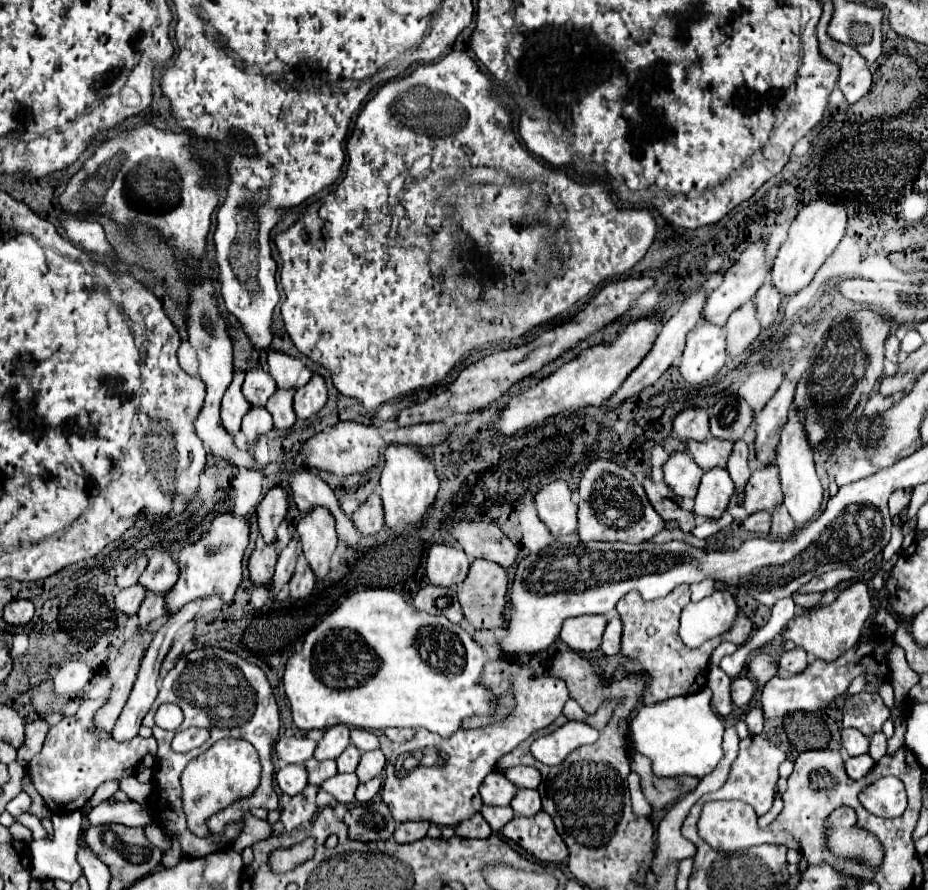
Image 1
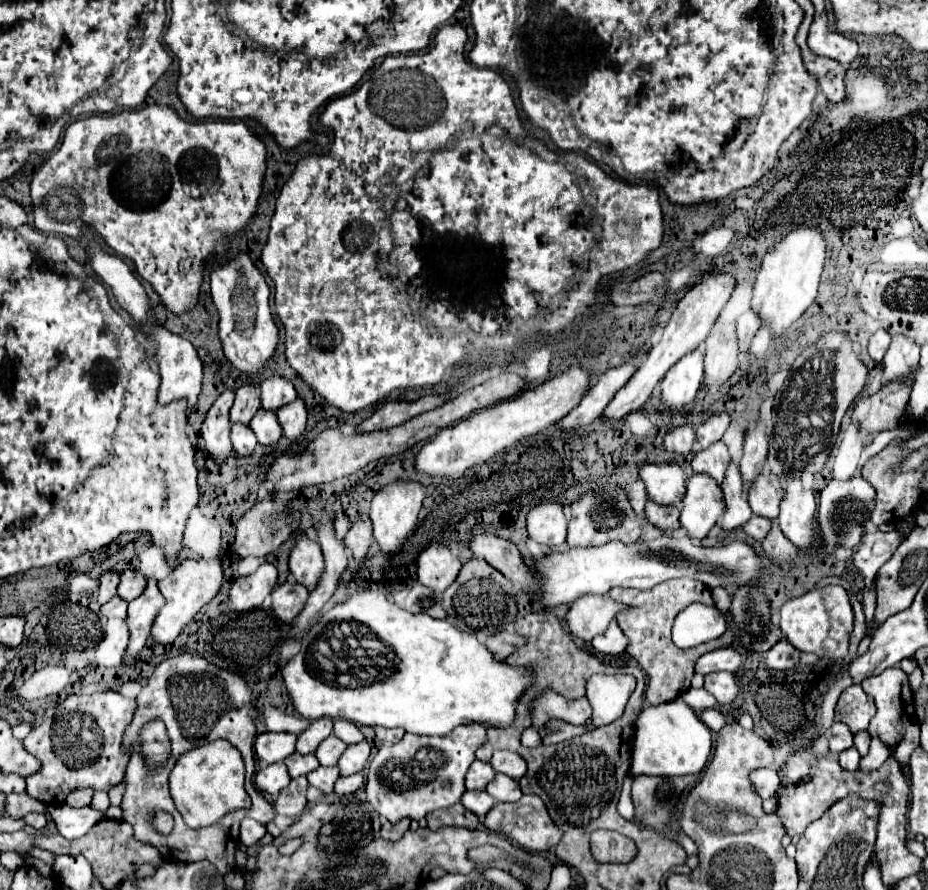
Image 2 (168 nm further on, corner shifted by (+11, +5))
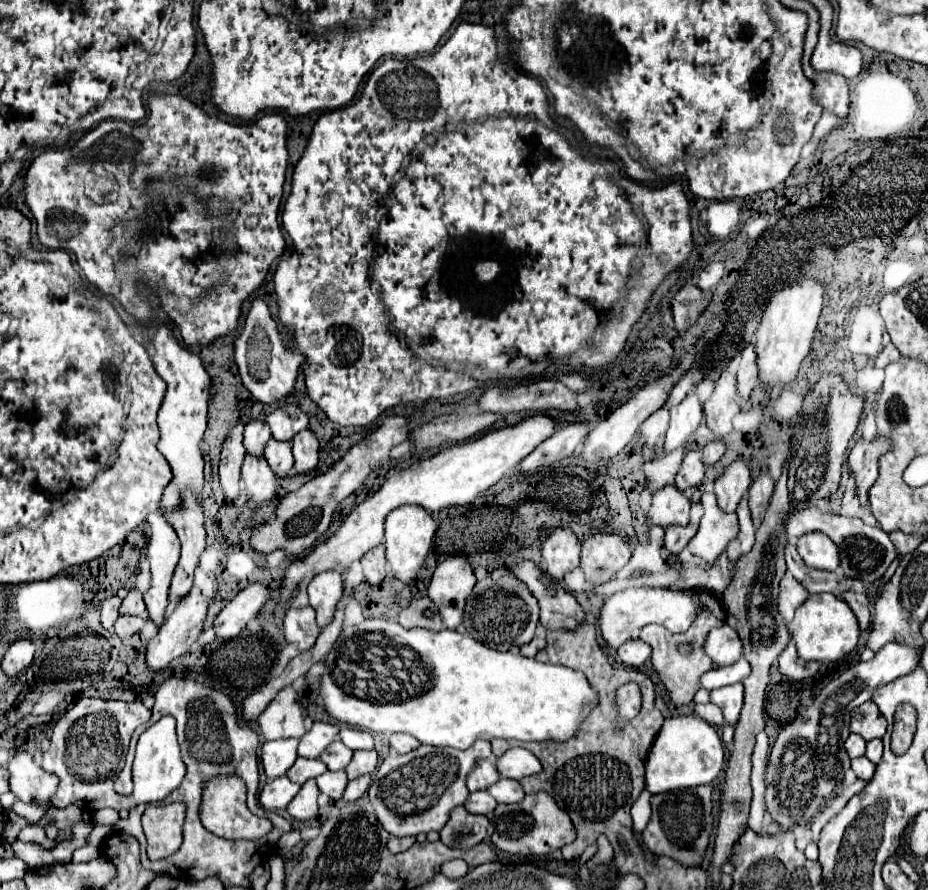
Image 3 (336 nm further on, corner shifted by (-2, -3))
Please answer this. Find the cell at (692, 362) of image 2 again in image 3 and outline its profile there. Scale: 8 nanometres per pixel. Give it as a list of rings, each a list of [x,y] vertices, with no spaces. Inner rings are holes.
[[[688,393],[686,399],[670,409],[670,427],[666,433],[664,453],[678,449],[690,435],[702,425],[702,405],[694,393]]]

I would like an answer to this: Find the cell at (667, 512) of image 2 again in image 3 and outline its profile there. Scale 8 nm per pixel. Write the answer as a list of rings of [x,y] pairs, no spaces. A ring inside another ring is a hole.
[[[686,525],[686,527],[668,527],[666,529],[666,549],[672,555],[678,555],[688,543],[690,539],[696,535],[696,525]]]

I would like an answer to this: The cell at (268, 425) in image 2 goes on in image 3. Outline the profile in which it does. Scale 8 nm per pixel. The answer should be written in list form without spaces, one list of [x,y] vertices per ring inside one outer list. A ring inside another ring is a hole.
[[[270,439],[266,449],[264,449],[264,457],[270,465],[270,469],[284,479],[288,473],[292,473],[292,465],[294,465],[294,457],[292,457],[292,449],[286,441],[274,441]]]

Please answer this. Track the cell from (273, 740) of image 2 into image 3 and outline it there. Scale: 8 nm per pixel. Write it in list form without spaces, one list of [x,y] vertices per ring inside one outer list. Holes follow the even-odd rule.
[[[278,739],[278,741],[266,741],[262,745],[260,759],[268,779],[286,775],[286,771],[294,765],[298,757],[296,747],[298,747],[298,739]]]

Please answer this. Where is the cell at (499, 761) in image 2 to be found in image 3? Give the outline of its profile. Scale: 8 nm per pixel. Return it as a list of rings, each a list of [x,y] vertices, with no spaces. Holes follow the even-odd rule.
[[[512,747],[496,759],[496,769],[500,777],[522,779],[522,777],[540,773],[540,761],[536,761],[536,757],[528,749]]]

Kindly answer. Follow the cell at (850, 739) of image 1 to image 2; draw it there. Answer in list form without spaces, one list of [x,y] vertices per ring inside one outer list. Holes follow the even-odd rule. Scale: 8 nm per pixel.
[[[833,723],[825,731],[825,737],[829,739],[829,747],[831,747],[833,753],[841,753],[841,751],[853,747],[853,733],[843,723]]]

